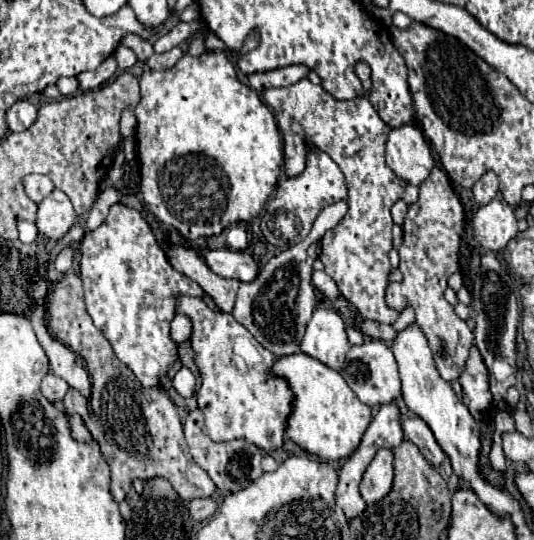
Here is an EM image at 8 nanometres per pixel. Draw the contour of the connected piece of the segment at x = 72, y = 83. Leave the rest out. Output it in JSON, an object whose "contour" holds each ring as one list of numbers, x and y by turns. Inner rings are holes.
{"contour":[[59,78,57,88,63,96,71,96,71,94,77,92,77,80,75,78]]}

